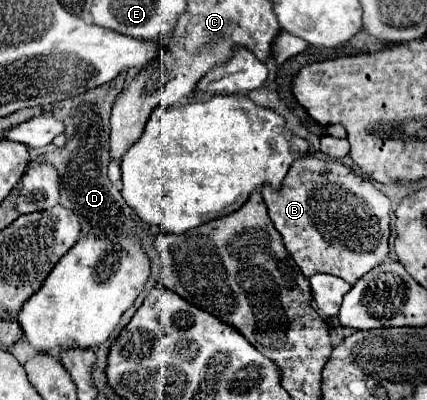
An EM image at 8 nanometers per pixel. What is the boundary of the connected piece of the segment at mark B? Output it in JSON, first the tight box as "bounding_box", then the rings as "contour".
{"bounding_box":[262,155,390,285],"contour":[[[304,155],[292,163],[280,191],[262,187],[262,197],[286,249],[306,277],[330,273],[352,285],[388,257],[390,199],[340,161]]]}

